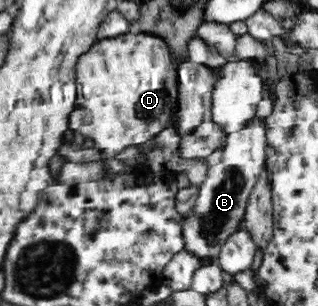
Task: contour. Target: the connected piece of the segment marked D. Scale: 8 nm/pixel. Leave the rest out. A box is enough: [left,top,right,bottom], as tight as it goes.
[59,31,178,163]

